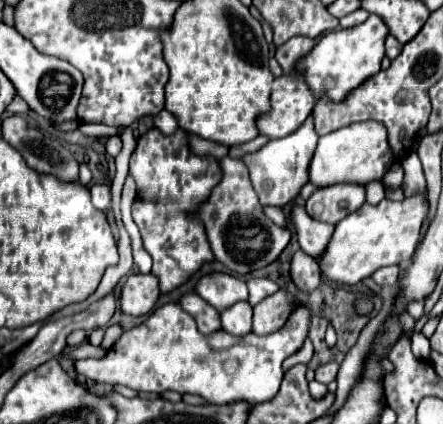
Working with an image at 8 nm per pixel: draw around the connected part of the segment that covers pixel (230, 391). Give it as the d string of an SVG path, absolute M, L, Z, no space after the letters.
M165 303L141 325L127 329L103 359L79 359L73 367L77 373L97 379L99 383L119 383L135 391L195 393L215 405L237 399L245 399L255 405L277 395L283 379L281 363L303 345L309 319L309 309L297 305L283 329L261 337L259 341L251 341L251 333L233 337L223 329L203 335L199 333L195 319L185 313L181 305Z

